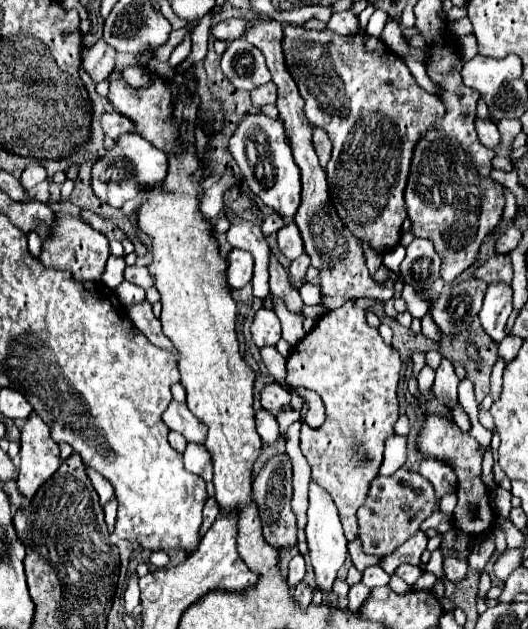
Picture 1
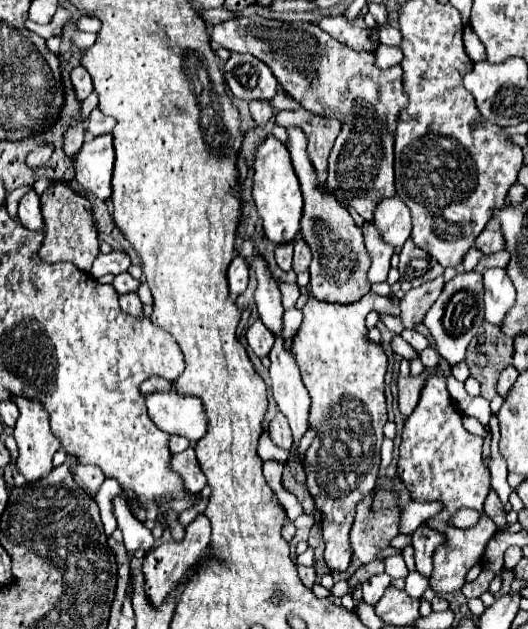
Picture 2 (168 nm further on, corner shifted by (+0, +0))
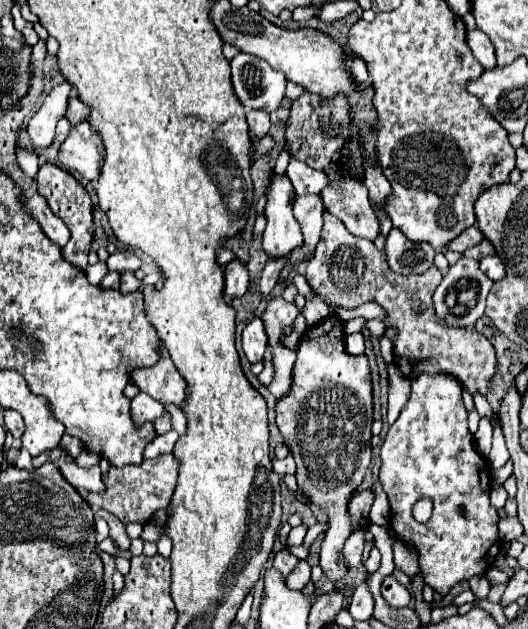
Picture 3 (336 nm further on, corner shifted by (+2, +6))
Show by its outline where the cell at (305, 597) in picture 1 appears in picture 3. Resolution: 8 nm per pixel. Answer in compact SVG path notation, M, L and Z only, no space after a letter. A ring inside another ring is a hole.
M288 549L278 551L278 553L274 555L274 567L276 567L284 577L288 577L288 575L298 567L298 563L300 563L300 559L294 557Z

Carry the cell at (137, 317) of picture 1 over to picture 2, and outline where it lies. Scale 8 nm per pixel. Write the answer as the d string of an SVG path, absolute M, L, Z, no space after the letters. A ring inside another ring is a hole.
M136 293L120 295L120 307L122 307L122 311L126 311L130 315L142 315L142 301L138 299Z

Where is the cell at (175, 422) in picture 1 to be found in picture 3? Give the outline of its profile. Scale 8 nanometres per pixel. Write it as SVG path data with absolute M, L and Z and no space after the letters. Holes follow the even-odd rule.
M160 347L160 353L162 353L162 359L148 369L136 369L132 373L132 381L140 387L140 391L148 393L162 405L180 407L186 401L188 383L178 373L168 351L164 347Z

